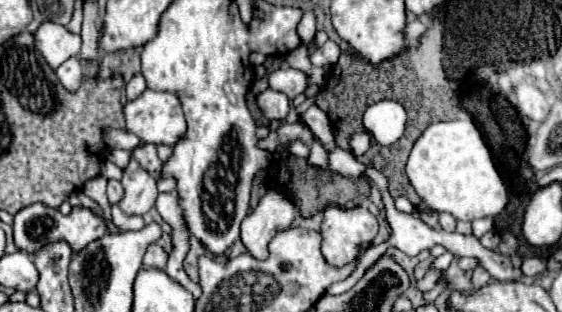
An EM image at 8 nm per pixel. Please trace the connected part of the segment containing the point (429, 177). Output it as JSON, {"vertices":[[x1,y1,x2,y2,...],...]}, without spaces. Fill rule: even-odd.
{"vertices":[[472,119,428,125,412,147,406,175,414,191,430,209,448,211,458,221,496,217,508,203,508,187,494,165,484,135]]}

